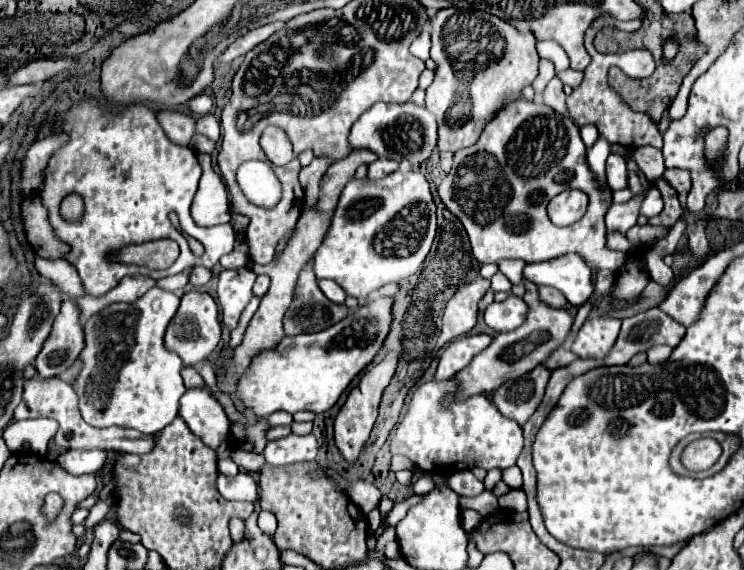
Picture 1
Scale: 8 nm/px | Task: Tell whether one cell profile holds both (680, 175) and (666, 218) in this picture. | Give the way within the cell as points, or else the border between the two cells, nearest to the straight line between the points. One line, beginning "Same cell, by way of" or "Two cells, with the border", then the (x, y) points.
Two cells, with the border (662, 177), (668, 182), (668, 185), (671, 185), (677, 191), (678, 194)

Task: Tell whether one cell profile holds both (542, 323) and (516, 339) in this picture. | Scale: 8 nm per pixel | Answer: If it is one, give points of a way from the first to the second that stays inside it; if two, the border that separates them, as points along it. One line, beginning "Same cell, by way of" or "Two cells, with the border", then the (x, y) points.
Same cell, by way of (526, 331)

